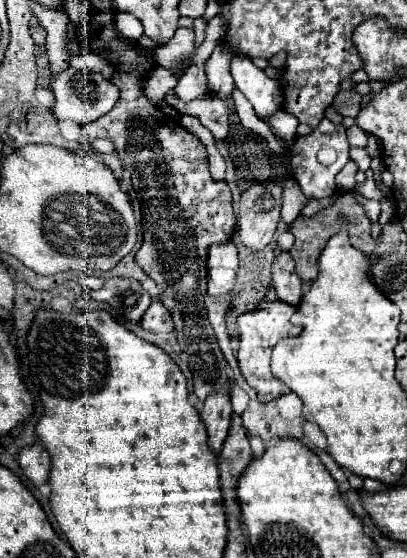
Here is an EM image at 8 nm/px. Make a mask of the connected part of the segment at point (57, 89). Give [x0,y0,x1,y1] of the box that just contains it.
[51,66,119,126]

